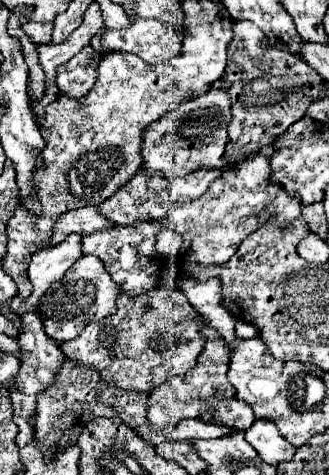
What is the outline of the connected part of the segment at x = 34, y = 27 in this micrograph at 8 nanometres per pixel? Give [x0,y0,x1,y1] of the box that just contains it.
[23,22,53,44]

